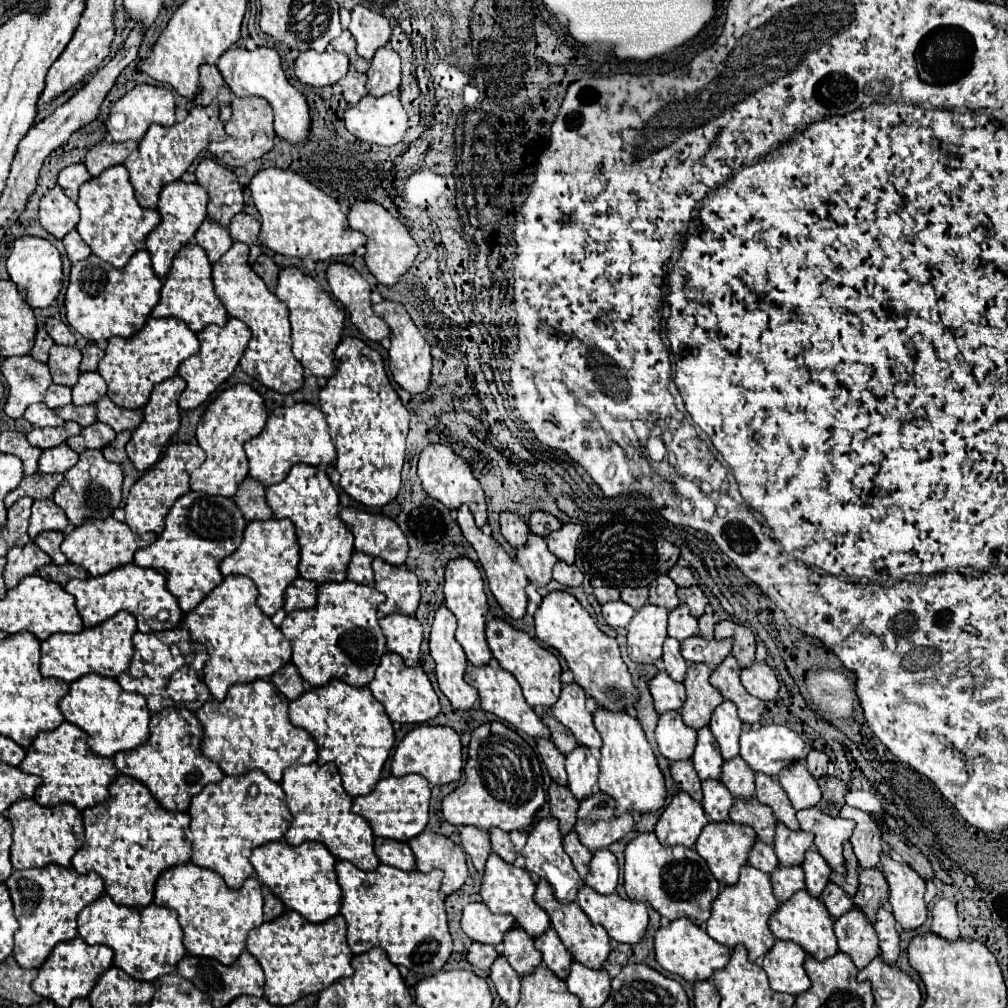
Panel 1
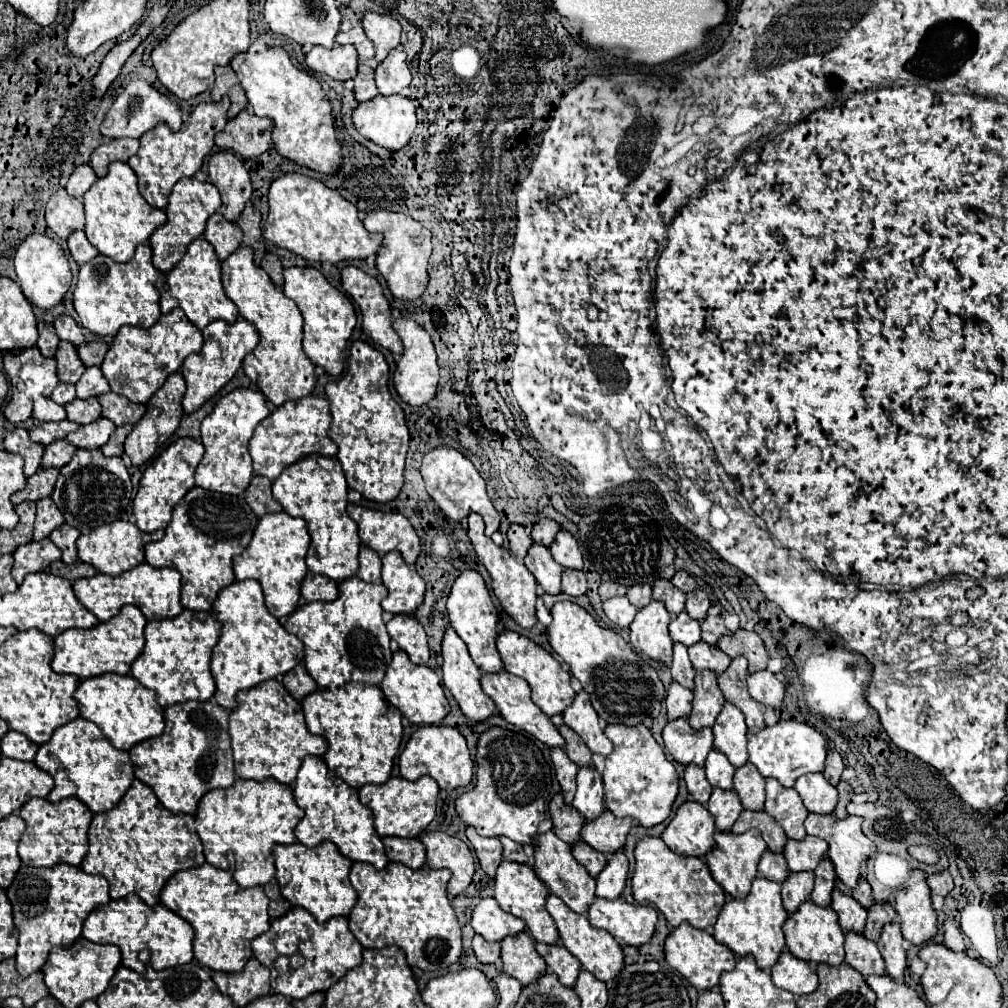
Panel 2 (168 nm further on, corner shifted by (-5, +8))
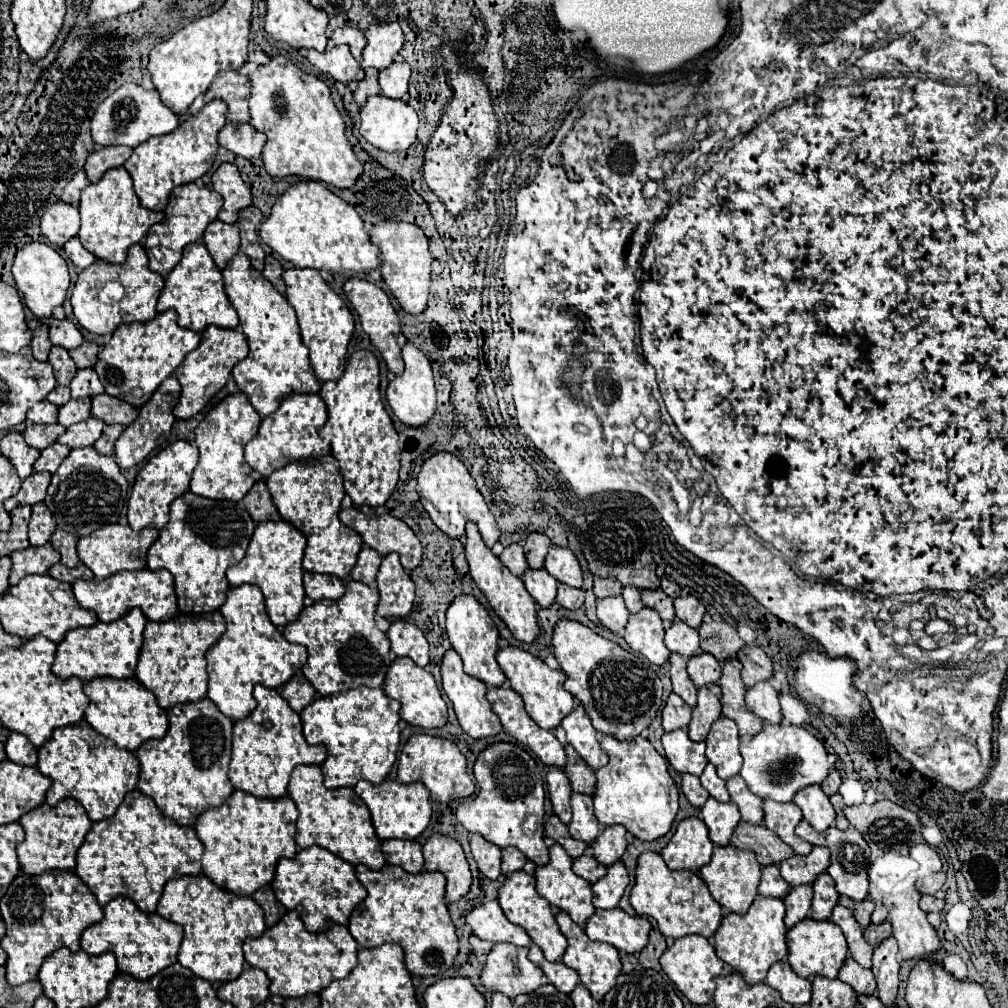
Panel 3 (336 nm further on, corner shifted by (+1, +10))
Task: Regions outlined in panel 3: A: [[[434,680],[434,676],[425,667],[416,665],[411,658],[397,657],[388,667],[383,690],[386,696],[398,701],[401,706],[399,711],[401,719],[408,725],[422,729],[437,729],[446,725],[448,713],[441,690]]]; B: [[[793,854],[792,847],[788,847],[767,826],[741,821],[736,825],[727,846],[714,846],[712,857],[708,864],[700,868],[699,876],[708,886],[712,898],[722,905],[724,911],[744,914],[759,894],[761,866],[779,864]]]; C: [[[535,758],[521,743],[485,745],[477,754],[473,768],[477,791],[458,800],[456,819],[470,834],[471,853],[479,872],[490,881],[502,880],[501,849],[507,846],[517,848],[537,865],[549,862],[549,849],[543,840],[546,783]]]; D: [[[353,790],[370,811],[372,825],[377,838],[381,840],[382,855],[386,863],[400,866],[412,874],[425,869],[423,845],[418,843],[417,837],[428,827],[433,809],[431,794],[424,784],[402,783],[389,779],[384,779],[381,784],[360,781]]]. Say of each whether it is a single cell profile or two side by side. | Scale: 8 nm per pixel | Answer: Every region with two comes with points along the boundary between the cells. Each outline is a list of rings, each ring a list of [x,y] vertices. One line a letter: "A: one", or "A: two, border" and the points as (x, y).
A: one
B: two, border (728, 843), (731, 843), (736, 848), (749, 849), (754, 853), (761, 865)
C: two, border (469, 833), (476, 832), (481, 834), (501, 848)
D: two, border (416, 839), (389, 838), (381, 841)

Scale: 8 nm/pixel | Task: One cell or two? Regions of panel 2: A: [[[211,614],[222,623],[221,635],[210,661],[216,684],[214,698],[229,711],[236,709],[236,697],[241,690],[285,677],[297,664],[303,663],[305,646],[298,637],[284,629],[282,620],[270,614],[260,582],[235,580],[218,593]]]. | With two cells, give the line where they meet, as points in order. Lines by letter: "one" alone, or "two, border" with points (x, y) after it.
A: one

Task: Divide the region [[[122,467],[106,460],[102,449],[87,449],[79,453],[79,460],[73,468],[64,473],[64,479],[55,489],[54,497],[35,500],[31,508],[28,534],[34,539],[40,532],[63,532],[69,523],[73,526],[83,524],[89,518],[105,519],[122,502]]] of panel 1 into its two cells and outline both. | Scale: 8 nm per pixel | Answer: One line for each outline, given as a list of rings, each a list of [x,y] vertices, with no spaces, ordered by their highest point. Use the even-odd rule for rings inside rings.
[[[102,449],[84,450],[79,453],[79,460],[75,466],[64,473],[64,479],[55,489],[53,501],[63,509],[68,522],[73,526],[83,524],[83,521],[89,518],[108,518],[122,502],[122,470],[119,464],[106,460]]]
[[[53,497],[35,500],[31,508],[28,534],[34,539],[40,532],[63,532],[69,526],[68,518],[61,507],[53,501]]]

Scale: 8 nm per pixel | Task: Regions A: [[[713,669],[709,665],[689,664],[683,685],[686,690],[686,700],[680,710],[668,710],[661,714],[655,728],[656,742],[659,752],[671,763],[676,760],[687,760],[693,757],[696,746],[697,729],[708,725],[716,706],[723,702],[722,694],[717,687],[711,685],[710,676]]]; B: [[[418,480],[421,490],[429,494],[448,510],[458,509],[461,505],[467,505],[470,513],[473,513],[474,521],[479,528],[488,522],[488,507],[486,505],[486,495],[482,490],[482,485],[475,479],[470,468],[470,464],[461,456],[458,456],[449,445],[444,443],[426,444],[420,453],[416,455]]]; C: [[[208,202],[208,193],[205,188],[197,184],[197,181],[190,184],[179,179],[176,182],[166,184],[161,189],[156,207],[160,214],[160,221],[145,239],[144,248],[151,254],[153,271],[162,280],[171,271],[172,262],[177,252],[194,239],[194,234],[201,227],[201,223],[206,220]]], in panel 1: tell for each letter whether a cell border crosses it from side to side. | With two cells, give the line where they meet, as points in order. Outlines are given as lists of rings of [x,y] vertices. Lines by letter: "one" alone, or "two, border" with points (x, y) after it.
A: two, border (678, 711), (682, 720), (695, 731)
B: one
C: one

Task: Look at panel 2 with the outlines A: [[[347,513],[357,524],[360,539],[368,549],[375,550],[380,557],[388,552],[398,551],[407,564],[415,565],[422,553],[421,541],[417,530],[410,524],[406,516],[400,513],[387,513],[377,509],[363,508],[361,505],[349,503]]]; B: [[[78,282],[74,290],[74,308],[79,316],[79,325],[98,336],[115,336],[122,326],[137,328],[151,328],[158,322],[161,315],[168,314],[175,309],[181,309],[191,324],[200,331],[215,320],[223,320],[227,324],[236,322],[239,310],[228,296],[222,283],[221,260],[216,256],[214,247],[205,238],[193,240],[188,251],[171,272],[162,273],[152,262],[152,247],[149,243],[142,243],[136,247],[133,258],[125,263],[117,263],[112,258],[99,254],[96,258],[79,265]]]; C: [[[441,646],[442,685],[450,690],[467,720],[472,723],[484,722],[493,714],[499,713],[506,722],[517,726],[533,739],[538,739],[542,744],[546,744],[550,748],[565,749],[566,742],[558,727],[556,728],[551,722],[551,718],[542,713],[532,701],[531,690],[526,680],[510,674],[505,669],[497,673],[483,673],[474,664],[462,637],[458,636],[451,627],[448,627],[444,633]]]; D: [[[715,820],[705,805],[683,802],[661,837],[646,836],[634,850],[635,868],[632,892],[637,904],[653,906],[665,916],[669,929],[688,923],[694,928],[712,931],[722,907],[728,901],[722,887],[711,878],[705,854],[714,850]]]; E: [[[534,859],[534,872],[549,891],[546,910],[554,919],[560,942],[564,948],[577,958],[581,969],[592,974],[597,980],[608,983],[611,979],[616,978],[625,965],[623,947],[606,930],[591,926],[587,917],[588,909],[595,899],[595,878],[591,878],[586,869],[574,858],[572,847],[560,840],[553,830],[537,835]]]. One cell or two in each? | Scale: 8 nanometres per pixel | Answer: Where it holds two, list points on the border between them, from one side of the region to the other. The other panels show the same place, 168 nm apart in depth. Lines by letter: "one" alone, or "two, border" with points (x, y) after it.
A: one
B: two, border (167, 273), (165, 278), (166, 284), (160, 291), (158, 302), (159, 310), (162, 314)
C: two, border (483, 673), (480, 685), (493, 702), (497, 712)
D: two, border (661, 837), (676, 853), (703, 858)
E: two, border (549, 895), (556, 895), (574, 911), (586, 915)

